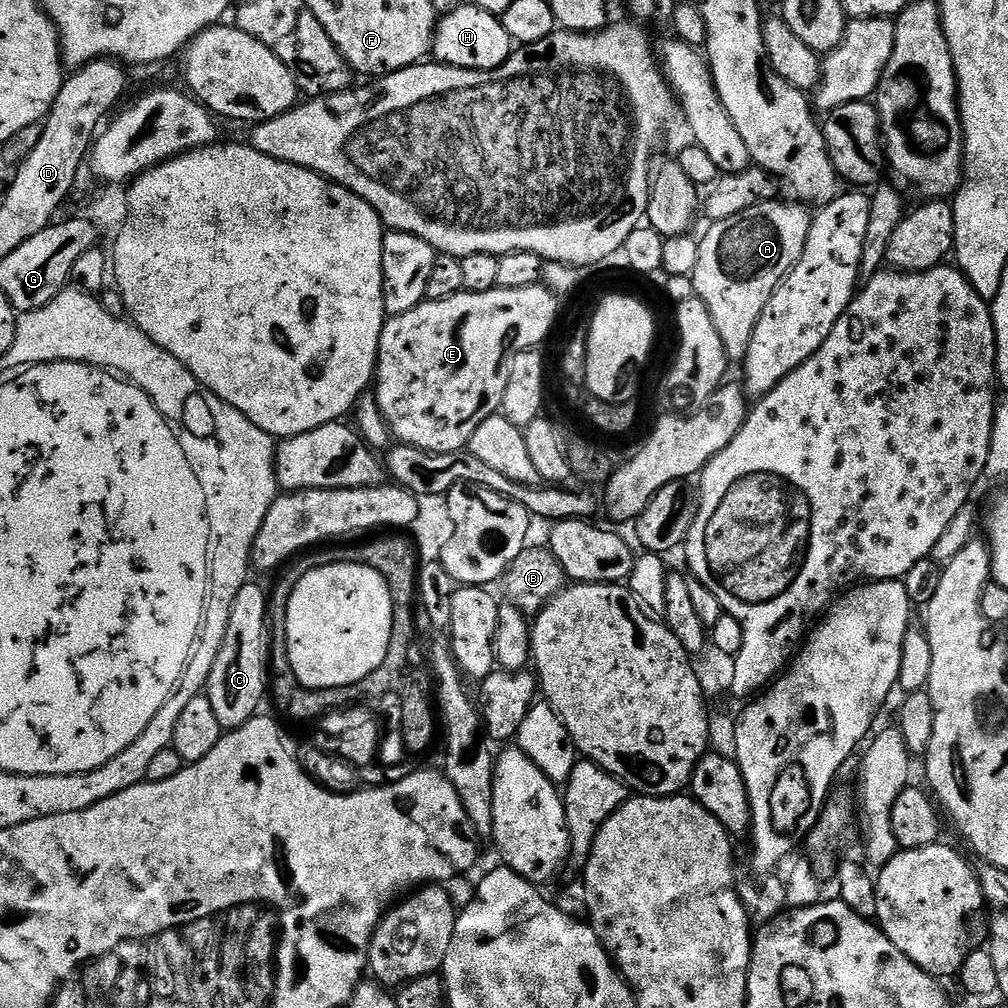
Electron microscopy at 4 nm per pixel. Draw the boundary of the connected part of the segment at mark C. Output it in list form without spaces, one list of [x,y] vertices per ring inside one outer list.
[[[249,582],[238,590],[234,606],[230,610],[230,622],[226,626],[226,638],[214,670],[210,670],[206,694],[218,722],[226,730],[241,728],[257,715],[260,699],[266,696],[266,685],[270,680],[270,629],[268,626],[268,602],[270,596],[255,582]]]

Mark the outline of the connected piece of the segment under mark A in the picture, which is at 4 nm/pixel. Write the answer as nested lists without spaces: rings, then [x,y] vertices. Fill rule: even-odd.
[[[780,198],[761,200],[740,214],[715,221],[709,227],[712,229],[699,237],[698,266],[694,266],[691,274],[692,290],[706,310],[710,310],[714,330],[718,330],[718,338],[722,338],[729,361],[743,361],[750,338],[758,326],[758,318],[762,318],[762,310],[766,310],[766,302],[770,302],[781,280],[802,258],[812,218],[813,213],[803,204],[785,202]]]

